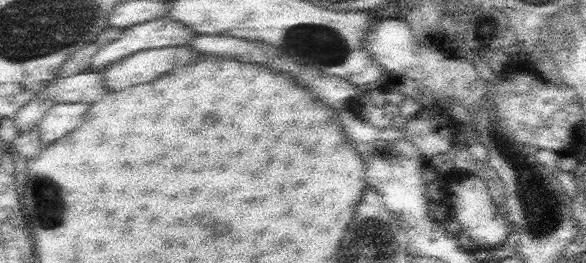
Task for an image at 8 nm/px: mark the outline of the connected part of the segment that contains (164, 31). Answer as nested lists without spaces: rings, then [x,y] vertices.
[[[166,16],[125,29],[120,38],[106,43],[91,58],[90,71],[104,71],[112,63],[143,50],[191,44],[197,32],[189,26]]]

